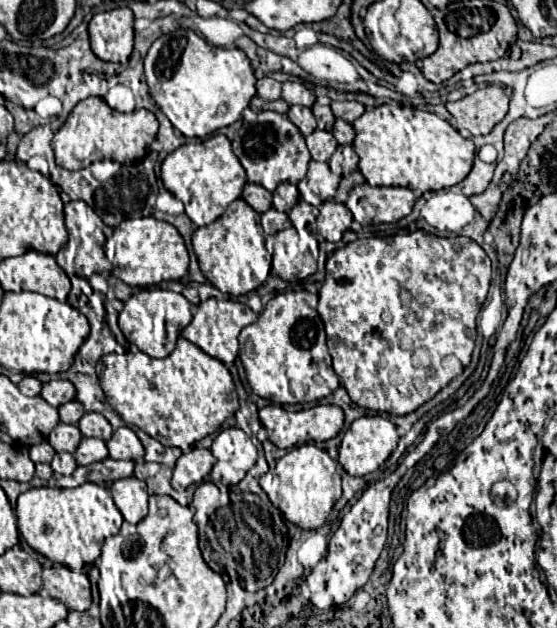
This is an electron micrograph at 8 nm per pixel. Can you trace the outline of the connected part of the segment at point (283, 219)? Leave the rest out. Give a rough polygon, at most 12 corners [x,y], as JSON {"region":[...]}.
{"region":[[275,208],[261,214],[265,234],[275,234],[291,226],[285,212]]}

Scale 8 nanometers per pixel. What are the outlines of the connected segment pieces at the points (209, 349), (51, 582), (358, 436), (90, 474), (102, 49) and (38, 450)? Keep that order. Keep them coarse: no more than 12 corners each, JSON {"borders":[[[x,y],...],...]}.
{"borders":[[[209,298],[181,332],[227,368],[239,332],[257,314],[235,300]],[[42,570],[44,598],[85,612],[92,603],[87,574]],[[383,416],[357,418],[339,446],[349,476],[375,472],[399,434]],[[105,458],[77,466],[71,476],[57,480],[59,488],[85,482],[111,484],[133,476],[131,460]],[[133,12],[95,14],[89,38],[95,56],[127,62],[133,50]],[[47,440],[31,446],[33,462],[49,464],[55,456],[55,450]]]}

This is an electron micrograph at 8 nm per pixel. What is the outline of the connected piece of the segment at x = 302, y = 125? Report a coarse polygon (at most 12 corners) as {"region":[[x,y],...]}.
{"region":[[291,106],[289,120],[309,136],[315,128],[311,108]]}

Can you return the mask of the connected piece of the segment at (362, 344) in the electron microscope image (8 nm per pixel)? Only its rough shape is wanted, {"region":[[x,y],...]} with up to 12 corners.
{"region":[[425,230],[327,258],[333,370],[411,414],[471,362],[491,260]]}

